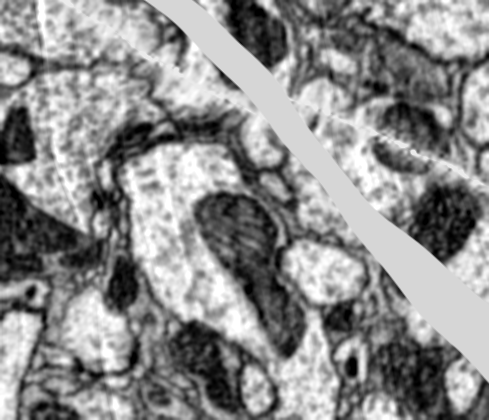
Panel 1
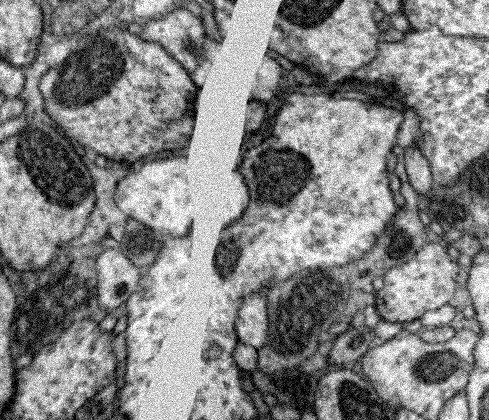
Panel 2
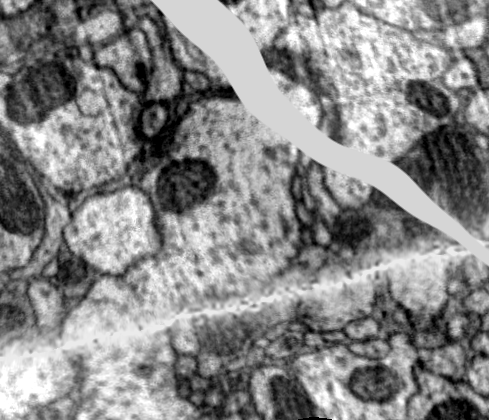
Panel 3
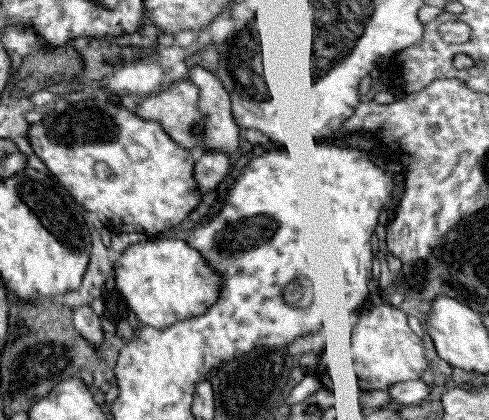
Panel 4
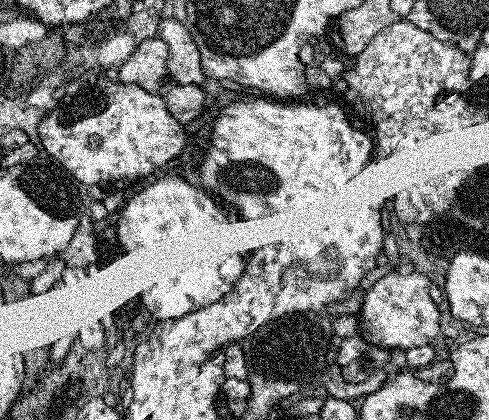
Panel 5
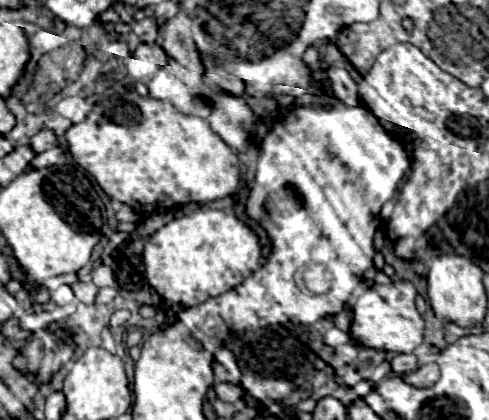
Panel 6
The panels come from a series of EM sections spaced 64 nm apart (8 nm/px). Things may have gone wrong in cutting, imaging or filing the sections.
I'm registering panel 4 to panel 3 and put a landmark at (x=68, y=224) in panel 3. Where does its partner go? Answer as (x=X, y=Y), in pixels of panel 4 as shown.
(x=111, y=260)

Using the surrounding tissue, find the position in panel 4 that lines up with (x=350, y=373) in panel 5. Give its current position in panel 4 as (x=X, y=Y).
(x=302, y=411)

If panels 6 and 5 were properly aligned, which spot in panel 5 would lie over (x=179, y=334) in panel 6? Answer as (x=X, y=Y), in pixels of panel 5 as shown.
(x=169, y=353)

